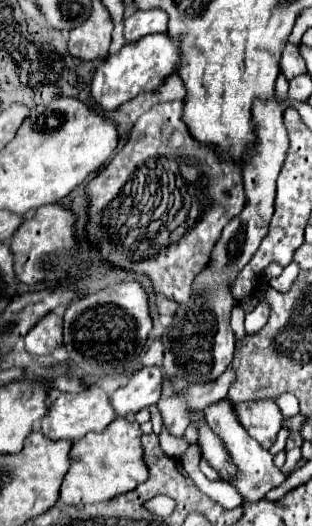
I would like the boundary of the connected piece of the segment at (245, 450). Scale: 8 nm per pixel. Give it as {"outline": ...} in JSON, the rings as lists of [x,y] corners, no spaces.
{"outline":[[[218,401],[210,407],[206,407],[204,411],[206,423],[210,425],[210,429],[214,429],[214,433],[218,433],[218,437],[222,437],[222,441],[226,441],[226,453],[230,453],[230,459],[234,461],[234,465],[238,465],[238,473],[242,473],[242,477],[238,477],[238,481],[234,481],[234,487],[238,489],[238,493],[242,495],[244,503],[256,503],[266,499],[266,493],[274,487],[278,487],[286,477],[280,473],[280,469],[272,463],[272,455],[262,449],[258,445],[258,441],[254,441],[238,423],[232,407],[228,401]]]}

